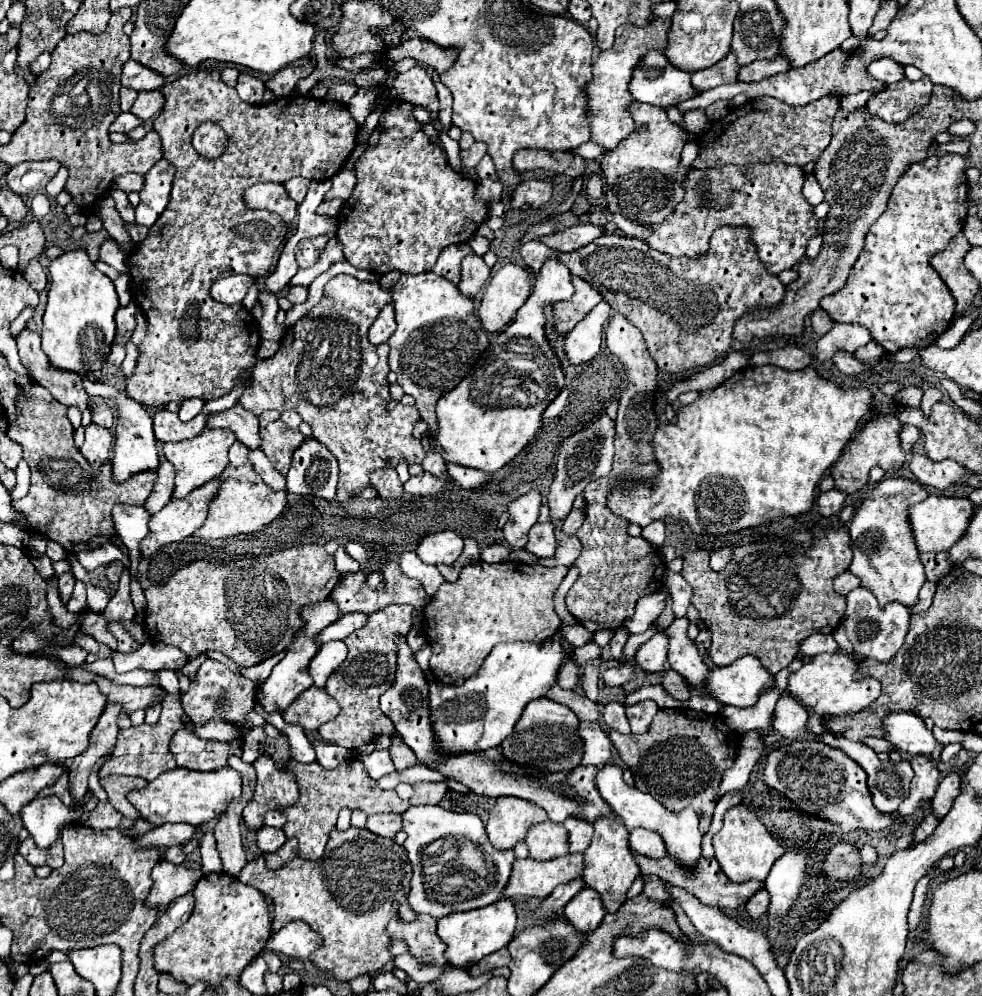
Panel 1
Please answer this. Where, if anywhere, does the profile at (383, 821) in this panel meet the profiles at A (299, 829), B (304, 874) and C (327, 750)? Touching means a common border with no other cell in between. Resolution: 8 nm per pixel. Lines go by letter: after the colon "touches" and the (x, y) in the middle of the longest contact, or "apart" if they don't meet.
A: touches (384, 812)
B: touches (377, 834)
C: apart

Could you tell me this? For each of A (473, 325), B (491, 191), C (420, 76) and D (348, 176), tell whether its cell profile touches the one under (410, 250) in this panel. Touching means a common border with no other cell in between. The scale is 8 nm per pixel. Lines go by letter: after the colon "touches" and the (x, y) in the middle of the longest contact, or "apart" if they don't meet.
A: touches (416, 273)
B: touches (476, 196)
C: touches (406, 101)
D: touches (355, 183)

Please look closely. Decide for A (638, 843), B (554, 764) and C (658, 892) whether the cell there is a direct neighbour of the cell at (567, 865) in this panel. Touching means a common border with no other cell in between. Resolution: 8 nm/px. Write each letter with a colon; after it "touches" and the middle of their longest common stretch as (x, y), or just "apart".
A: apart
B: apart
C: apart

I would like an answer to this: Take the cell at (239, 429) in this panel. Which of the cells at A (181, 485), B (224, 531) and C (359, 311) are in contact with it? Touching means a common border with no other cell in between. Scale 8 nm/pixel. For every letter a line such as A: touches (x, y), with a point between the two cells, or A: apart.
A: touches (225, 429)
B: touches (243, 445)
C: touches (247, 410)

